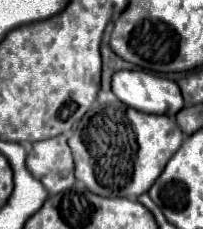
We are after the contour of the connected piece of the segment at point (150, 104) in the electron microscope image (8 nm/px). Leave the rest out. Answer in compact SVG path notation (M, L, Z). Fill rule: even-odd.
M118 71L112 77L114 95L132 109L176 117L184 107L178 83L148 71Z

